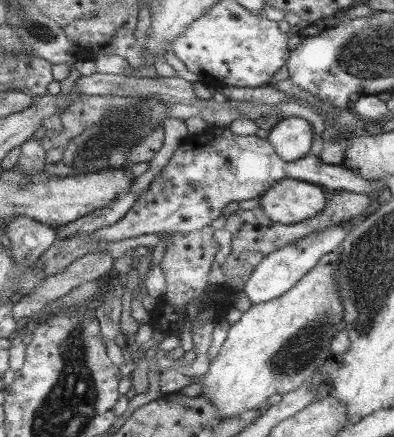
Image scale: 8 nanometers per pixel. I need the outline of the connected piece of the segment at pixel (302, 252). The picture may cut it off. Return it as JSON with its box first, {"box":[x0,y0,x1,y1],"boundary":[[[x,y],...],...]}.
{"box":[244,222,353,305],"boundary":[[[353,222],[342,223],[330,229],[324,229],[320,233],[312,233],[304,237],[296,244],[286,245],[285,248],[278,249],[266,256],[264,260],[254,269],[253,276],[245,281],[244,293],[248,296],[251,303],[256,305],[266,303],[280,297],[285,291],[290,290],[308,271],[320,261],[322,256],[327,253],[339,251],[344,238],[352,230]]]}

